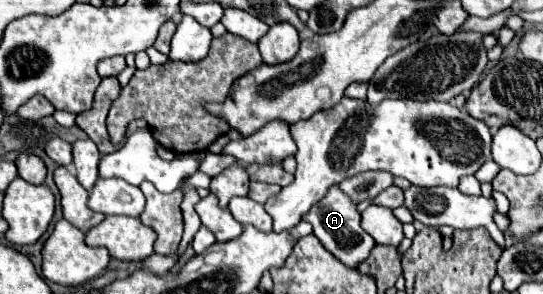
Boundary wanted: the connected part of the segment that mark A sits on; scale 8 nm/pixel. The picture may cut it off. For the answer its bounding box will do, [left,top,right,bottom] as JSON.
[302,184,376,268]

